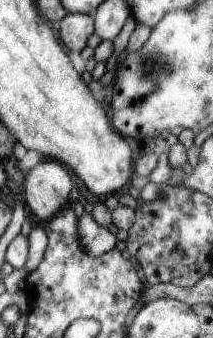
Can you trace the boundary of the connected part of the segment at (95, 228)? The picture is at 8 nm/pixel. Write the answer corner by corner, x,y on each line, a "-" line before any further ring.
84,212
79,218
79,242
85,254
89,254
91,258
99,258
115,247
117,238
108,228
99,226
92,214

